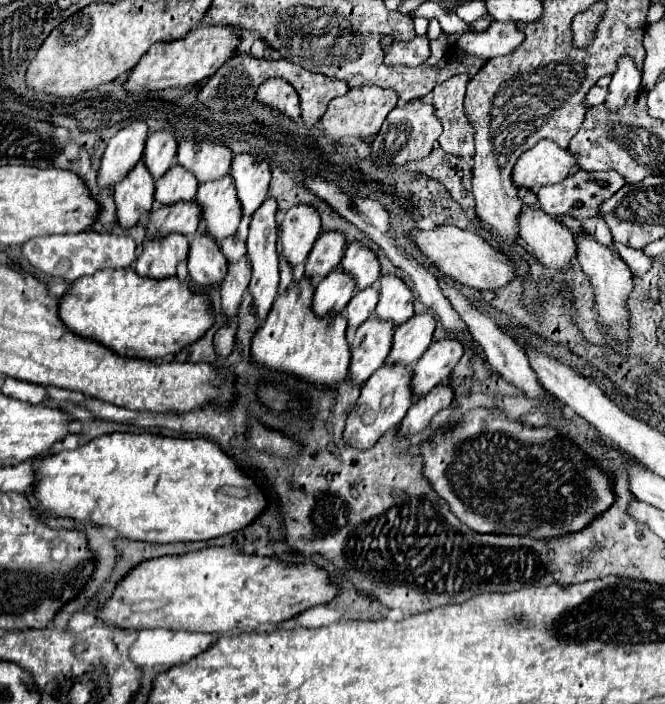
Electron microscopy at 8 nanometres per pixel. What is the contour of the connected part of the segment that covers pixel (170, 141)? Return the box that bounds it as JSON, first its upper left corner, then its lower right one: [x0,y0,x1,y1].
[143,128,177,180]

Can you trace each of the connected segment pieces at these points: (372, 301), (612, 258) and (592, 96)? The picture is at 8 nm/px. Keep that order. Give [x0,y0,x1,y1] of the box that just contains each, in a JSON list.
[[347,288,379,328],[575,232,633,342],[585,86,607,108]]

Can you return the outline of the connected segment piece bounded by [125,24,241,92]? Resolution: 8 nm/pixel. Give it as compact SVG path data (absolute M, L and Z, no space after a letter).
M199 24L189 34L179 40L169 40L163 44L153 44L149 52L131 70L125 86L131 92L143 90L165 90L171 86L187 86L193 82L203 82L213 76L235 52L241 38L241 28L211 28L211 24Z

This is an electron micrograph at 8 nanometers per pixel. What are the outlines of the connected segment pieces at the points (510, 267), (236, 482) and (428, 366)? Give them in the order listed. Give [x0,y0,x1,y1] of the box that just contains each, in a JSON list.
[[411,226,515,292],[35,434,267,542],[411,338,465,396]]

